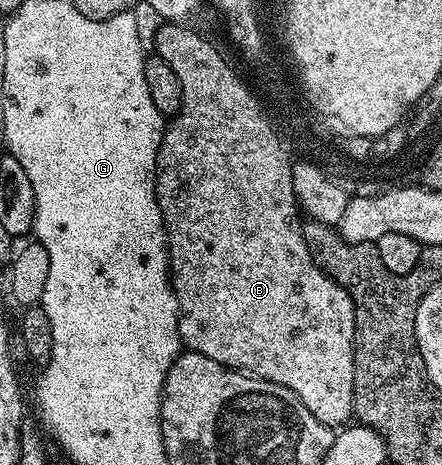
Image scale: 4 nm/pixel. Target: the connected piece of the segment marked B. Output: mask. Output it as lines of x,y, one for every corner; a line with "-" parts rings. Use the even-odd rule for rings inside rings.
163,24
163,27
155,34
155,46
153,46
154,53
161,56
161,60
165,60
165,64
169,64
173,68
173,72
177,72
177,80
181,80
181,96
183,103
179,109
179,113
174,115
166,123
163,139
159,145
159,155
155,161
155,195
157,196
157,204
159,210
163,213
163,229
167,231
167,260
169,269
171,271
171,288
175,292
175,299
177,300
177,308
179,309
179,340
186,349
197,352
201,356
209,356
209,360
217,360
217,364
228,366
230,370
242,370
244,374
250,374
252,378
260,378
266,382
273,384
281,384
287,386
292,392
301,400
301,404
305,404
305,408
309,408
309,412
313,416
317,416
317,420
321,420
321,424
330,426
332,428
343,428
352,421
353,411
355,408
355,401
353,400
353,376
355,375
355,305
350,296
345,292
345,288
341,288
341,284
337,284
325,271
320,268
313,260
313,256
309,256
309,248
303,239
303,228
301,225
301,211
299,203
295,200
295,193
293,192
293,172
291,167
293,165
293,158
287,155
287,150
283,147
281,139
275,135
275,130
271,127
271,122
266,118
264,107
255,107
255,102
242,91
240,85
242,81
241,74
234,70
233,67
227,66
225,59
219,55
219,50
207,38
202,38
199,34
194,34
190,30
190,25
187,24

